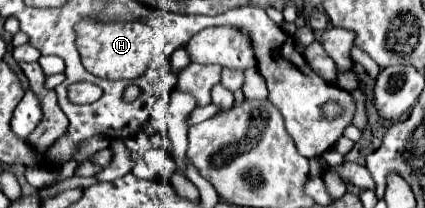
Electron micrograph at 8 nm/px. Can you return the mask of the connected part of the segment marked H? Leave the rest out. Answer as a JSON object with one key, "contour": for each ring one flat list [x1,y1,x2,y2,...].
{"contour":[[85,17,79,23,75,23,75,35,77,35,77,49,81,55,81,63,87,71,91,71,97,77,103,79,135,79,151,61,153,51,153,31,149,25,141,21,109,21,101,23,95,17]]}

